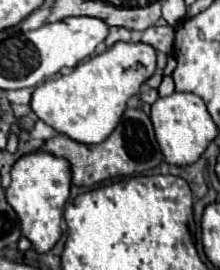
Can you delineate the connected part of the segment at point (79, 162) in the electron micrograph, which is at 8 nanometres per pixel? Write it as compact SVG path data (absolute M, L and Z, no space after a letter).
M125 109L115 131L99 145L79 145L67 139L65 135L57 135L45 141L41 151L67 159L71 165L71 181L77 187L93 187L107 179L115 179L123 175L137 175L137 173L153 169L163 159L155 141L151 119L141 109Z

